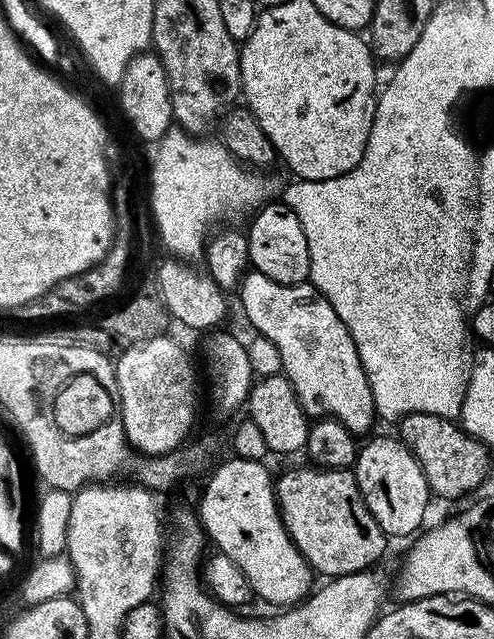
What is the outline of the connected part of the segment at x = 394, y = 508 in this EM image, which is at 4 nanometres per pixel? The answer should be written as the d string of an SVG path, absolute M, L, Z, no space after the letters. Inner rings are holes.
M399 437L371 438L367 439L369 442L365 446L363 443L359 447L354 467L362 500L366 500L366 508L370 508L374 520L378 520L382 532L389 539L404 538L412 533L415 535L425 525L424 517L428 514L430 491L426 476L418 460L414 460Z

